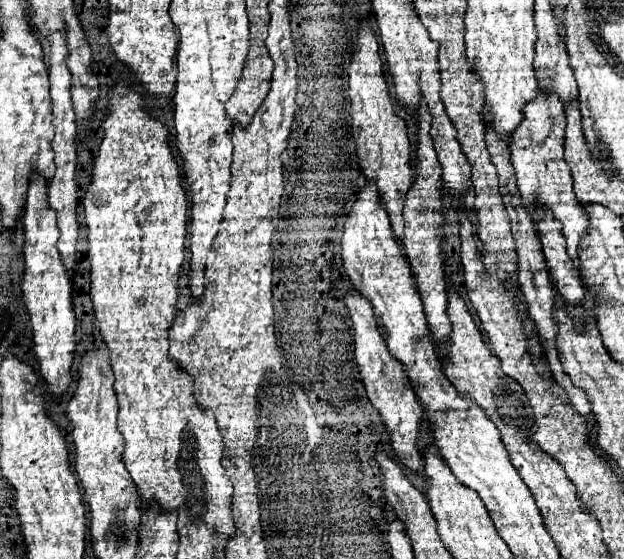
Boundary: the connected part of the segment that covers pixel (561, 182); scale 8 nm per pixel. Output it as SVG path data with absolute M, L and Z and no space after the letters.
M539 90L537 98L525 106L525 118L521 126L511 136L511 164L517 174L517 188L525 206L525 212L531 216L533 224L541 220L541 212L553 214L555 220L563 226L563 238L567 242L567 254L573 258L573 266L577 266L577 242L589 234L589 216L585 208L577 202L573 194L573 178L571 170L563 158L563 140L565 140L565 112L563 104L555 94L547 94Z

